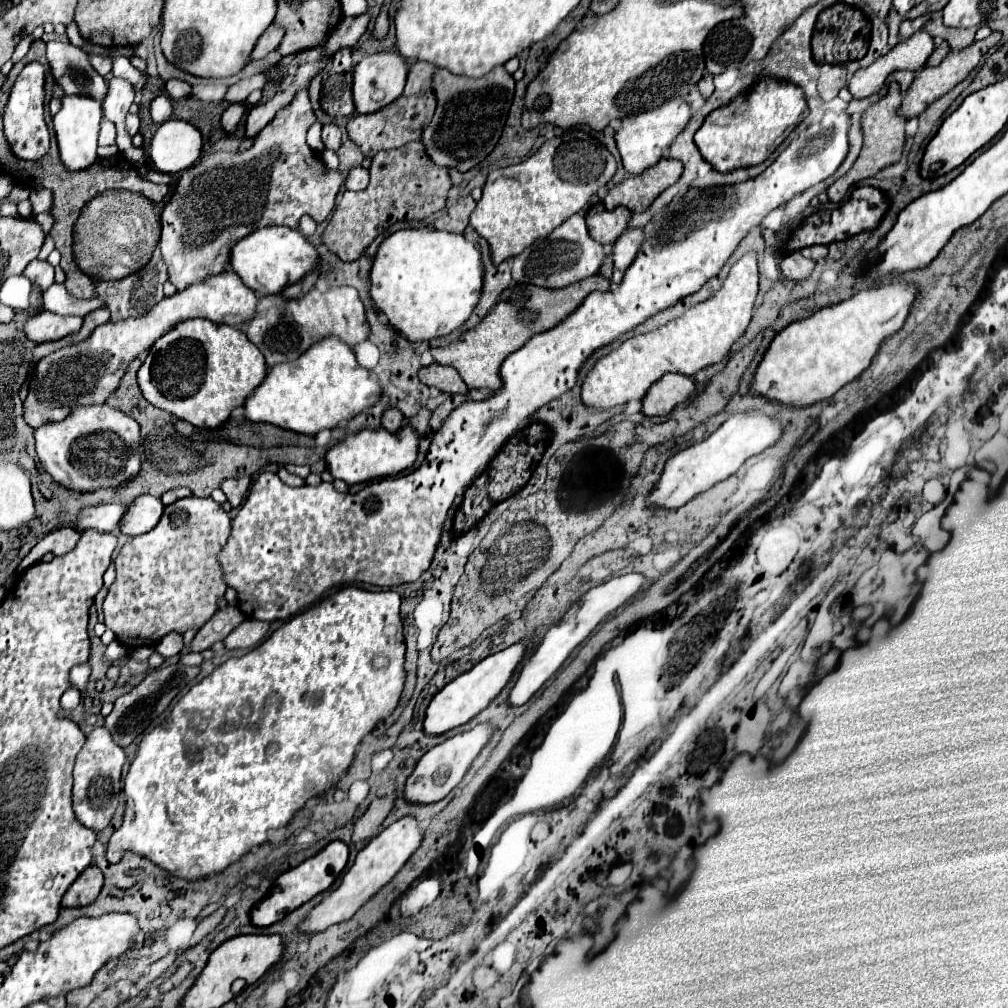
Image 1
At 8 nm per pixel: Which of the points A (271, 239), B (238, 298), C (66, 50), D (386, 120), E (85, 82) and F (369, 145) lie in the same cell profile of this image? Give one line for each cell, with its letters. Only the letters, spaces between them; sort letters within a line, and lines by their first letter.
A
B
C E
D F

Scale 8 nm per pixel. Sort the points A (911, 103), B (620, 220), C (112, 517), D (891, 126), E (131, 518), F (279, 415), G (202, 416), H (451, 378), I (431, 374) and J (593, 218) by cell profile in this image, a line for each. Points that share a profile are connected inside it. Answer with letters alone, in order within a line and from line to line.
A
B J
C
D
E
F
G
H I

